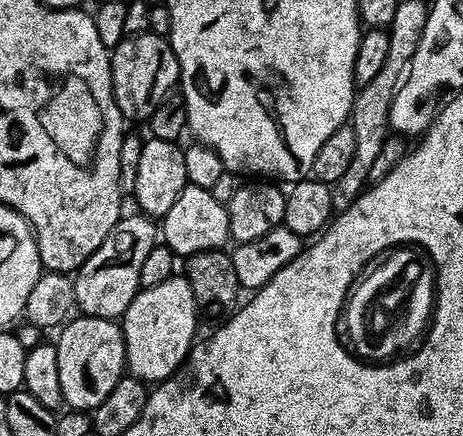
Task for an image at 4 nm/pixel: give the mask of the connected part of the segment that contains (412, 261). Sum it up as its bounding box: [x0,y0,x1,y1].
[332,239,440,371]

